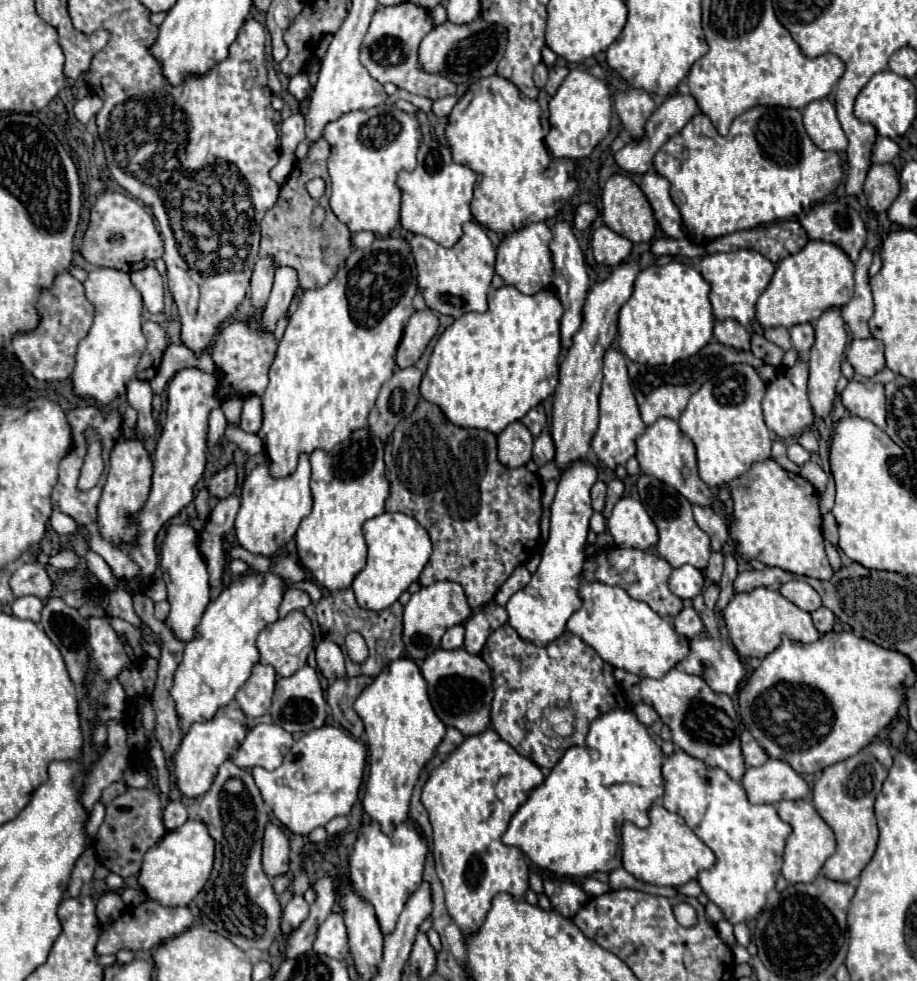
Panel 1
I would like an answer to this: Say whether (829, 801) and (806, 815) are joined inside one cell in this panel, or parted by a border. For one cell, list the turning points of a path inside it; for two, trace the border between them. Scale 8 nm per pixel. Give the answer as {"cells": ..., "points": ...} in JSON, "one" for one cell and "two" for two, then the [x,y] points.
{"cells":"two","points":[[810,799],[814,803],[817,813],[831,827],[836,837],[835,852],[825,861],[821,873]]}

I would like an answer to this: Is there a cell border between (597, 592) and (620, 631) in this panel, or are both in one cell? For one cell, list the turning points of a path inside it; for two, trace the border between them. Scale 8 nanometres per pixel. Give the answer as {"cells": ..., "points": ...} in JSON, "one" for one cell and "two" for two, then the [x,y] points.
{"cells":"one","points":[[604,593]]}

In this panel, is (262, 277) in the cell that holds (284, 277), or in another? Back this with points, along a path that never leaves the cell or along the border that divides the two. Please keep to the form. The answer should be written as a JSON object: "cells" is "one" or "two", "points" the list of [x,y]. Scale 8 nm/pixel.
{"cells":"two","points":[[264,308],[264,306],[266,306],[266,302],[268,301],[270,292],[273,288],[274,274],[276,268]]}

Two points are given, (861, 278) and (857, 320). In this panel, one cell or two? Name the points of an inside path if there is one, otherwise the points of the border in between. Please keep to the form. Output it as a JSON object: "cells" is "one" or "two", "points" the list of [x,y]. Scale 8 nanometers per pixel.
{"cells":"one","points":[[866,302]]}

